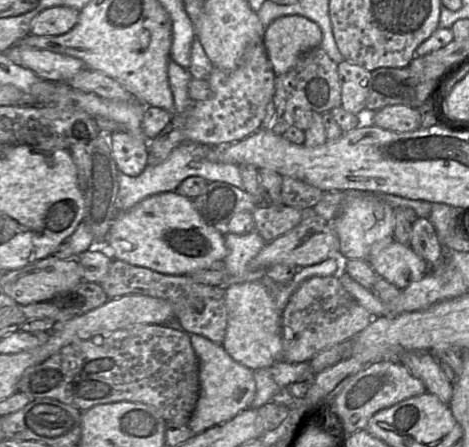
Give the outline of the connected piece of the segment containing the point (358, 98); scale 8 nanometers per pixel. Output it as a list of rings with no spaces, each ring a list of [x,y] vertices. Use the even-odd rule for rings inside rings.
[[[348,60],[337,65],[341,85],[341,107],[352,114],[364,112],[371,72]]]

